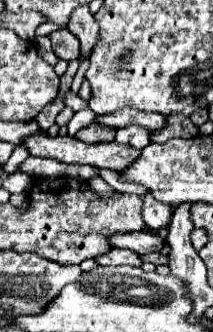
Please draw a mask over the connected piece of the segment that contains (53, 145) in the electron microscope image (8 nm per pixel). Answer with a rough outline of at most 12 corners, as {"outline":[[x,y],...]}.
{"outline":[[33,133],[21,141],[31,157],[123,171],[139,149],[83,145],[73,137]]}

